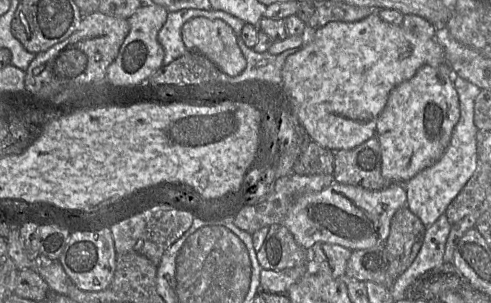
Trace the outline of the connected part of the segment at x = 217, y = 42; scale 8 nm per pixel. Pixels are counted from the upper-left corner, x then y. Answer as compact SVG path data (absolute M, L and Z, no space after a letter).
M221 19L188 20L182 27L182 39L189 51L203 54L229 76L237 76L246 68L235 32Z

